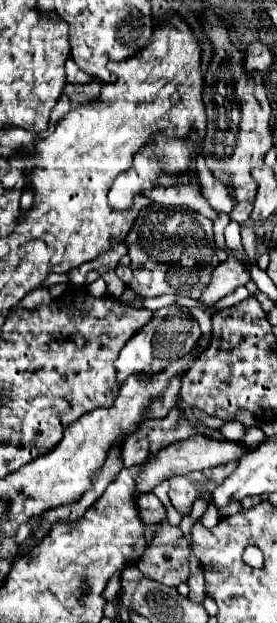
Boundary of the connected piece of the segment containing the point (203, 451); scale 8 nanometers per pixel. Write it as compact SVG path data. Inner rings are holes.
M193 434L185 440L177 440L171 442L169 446L165 446L161 452L157 452L155 462L147 462L143 472L139 474L139 492L149 492L153 486L157 486L161 480L171 478L171 472L179 472L179 474L189 474L189 472L203 472L209 468L217 468L223 466L227 462L239 462L243 456L247 456L249 448L241 442L233 442L233 440L217 440L211 436L203 436L203 434Z

